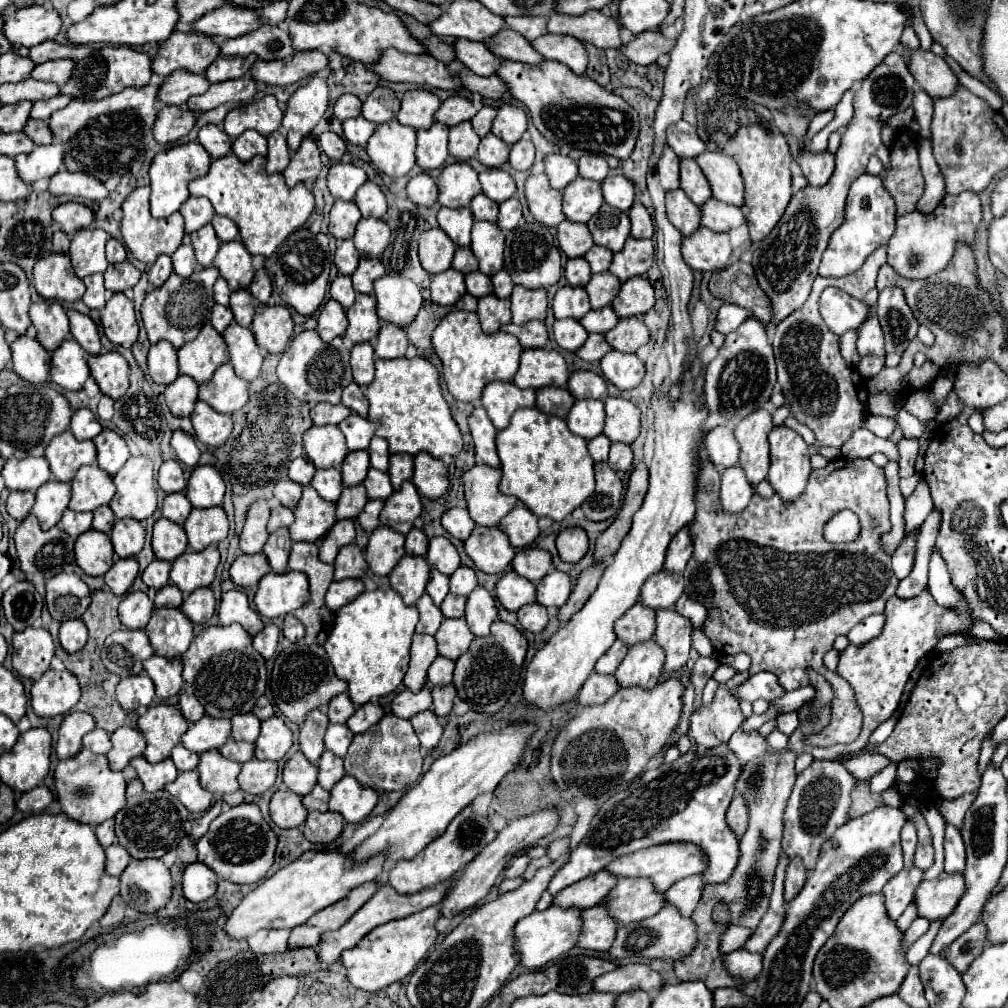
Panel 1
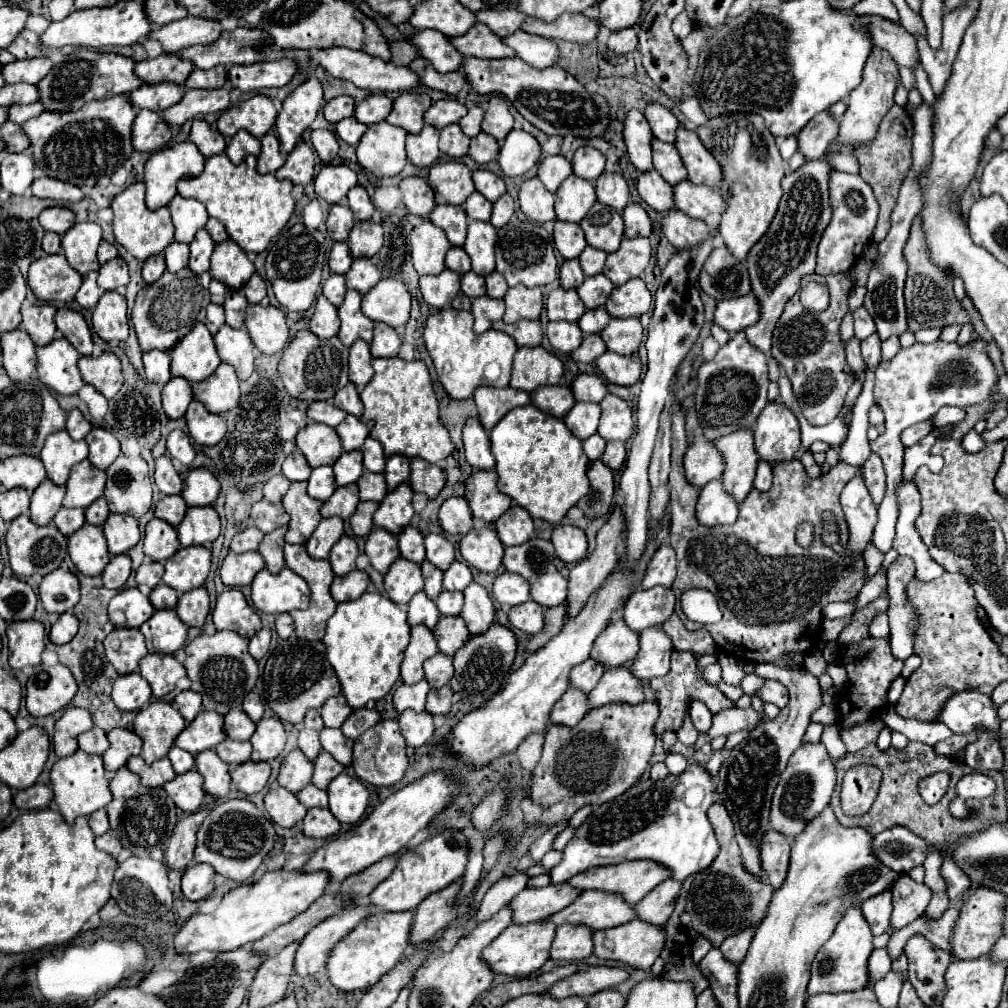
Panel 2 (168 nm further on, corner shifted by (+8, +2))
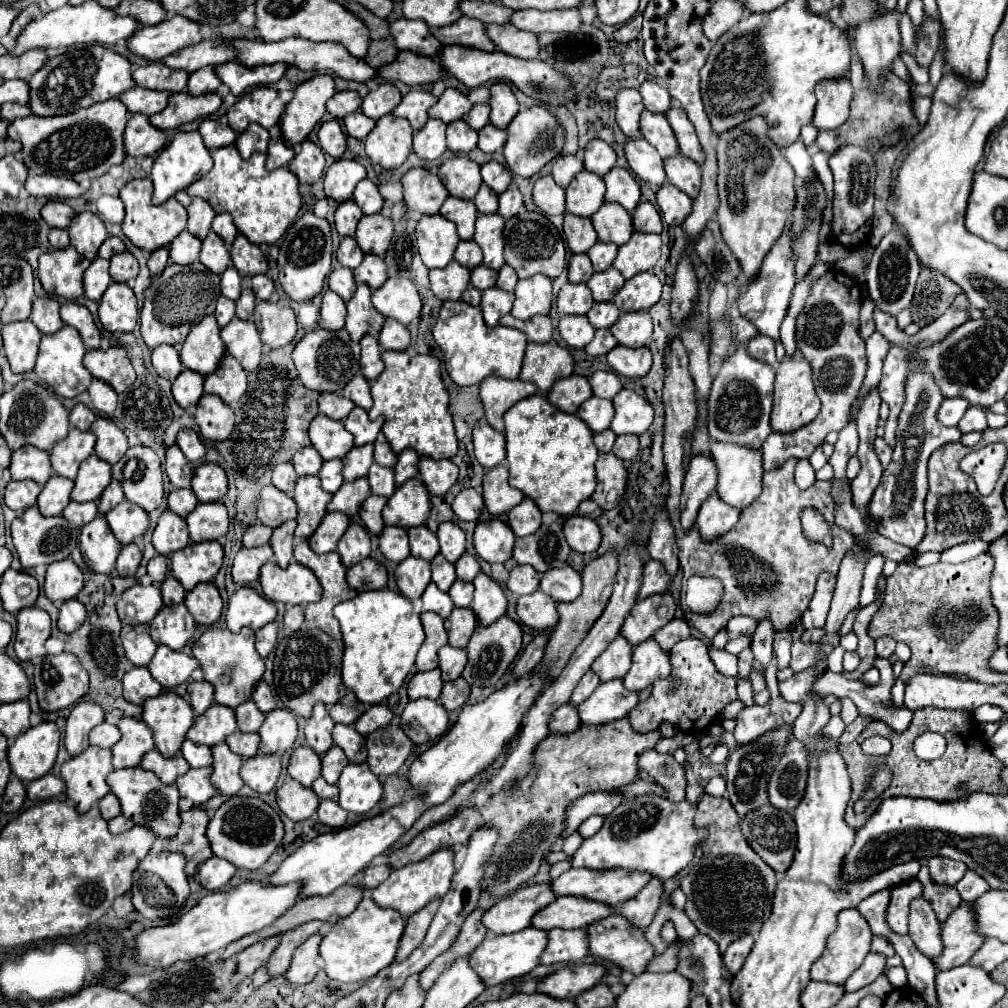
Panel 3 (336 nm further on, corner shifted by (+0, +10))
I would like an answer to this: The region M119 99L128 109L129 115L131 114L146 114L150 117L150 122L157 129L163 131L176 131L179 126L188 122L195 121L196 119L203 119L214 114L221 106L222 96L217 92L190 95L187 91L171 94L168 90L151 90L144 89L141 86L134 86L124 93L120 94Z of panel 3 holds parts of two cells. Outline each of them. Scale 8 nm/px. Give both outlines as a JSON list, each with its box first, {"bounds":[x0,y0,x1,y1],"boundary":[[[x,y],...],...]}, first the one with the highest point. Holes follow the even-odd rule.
[{"bounds":[119,86,171,117],"boundary":[[[134,86],[120,94],[119,99],[131,114],[146,114],[151,117],[161,112],[168,106],[171,93],[168,90],[144,89],[141,86]]]},{"bounds":[150,91,222,131],"boundary":[[[187,91],[171,94],[168,106],[153,114],[150,122],[157,129],[176,131],[179,126],[214,114],[221,106],[222,96],[217,92],[190,95]]]}]

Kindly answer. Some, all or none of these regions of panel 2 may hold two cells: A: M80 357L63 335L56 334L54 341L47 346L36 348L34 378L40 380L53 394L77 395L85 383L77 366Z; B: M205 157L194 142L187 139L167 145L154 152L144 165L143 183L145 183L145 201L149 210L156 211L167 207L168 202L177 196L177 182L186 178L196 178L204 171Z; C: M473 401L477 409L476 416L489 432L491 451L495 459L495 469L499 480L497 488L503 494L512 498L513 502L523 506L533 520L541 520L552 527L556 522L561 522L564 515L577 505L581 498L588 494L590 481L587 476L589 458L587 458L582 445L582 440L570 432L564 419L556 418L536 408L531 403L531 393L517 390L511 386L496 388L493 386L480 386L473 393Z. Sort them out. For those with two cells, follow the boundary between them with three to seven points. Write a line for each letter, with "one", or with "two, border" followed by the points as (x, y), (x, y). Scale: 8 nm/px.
A: one
B: one
C: two, border (530, 403), (510, 409), (491, 428), (490, 432)

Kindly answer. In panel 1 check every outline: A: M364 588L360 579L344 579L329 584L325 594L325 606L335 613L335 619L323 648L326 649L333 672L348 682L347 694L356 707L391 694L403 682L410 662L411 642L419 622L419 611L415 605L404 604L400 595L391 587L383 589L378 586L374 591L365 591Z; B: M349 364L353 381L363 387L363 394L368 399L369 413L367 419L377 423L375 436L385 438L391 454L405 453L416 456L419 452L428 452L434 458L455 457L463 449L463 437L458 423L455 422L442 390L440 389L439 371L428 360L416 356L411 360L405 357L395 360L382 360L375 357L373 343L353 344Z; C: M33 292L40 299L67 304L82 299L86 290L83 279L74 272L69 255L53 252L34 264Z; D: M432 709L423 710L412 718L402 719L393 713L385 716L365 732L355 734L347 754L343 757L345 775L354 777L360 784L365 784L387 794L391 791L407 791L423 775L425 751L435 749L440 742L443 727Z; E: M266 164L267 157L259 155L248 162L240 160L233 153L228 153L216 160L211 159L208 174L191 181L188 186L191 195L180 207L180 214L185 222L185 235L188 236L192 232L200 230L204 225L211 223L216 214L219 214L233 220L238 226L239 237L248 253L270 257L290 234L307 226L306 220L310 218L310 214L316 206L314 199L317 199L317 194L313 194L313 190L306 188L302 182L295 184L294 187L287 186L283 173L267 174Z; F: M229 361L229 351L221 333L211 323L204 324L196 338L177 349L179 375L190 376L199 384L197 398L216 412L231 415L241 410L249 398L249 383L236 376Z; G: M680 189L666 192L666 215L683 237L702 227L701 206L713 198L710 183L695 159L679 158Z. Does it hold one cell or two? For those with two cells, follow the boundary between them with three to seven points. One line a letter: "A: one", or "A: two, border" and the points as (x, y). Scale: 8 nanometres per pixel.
A: two, border (364, 591), (349, 602), (334, 612)
B: two, border (376, 358), (374, 360), (373, 378), (363, 387)
C: one
D: two, border (409, 719), (419, 744), (425, 750)
E: two, border (190, 195), (205, 197), (212, 204), (216, 213)
F: two, border (227, 362), (222, 363), (212, 373), (208, 381), (199, 385)
G: two, border (680, 189), (693, 203), (700, 207)

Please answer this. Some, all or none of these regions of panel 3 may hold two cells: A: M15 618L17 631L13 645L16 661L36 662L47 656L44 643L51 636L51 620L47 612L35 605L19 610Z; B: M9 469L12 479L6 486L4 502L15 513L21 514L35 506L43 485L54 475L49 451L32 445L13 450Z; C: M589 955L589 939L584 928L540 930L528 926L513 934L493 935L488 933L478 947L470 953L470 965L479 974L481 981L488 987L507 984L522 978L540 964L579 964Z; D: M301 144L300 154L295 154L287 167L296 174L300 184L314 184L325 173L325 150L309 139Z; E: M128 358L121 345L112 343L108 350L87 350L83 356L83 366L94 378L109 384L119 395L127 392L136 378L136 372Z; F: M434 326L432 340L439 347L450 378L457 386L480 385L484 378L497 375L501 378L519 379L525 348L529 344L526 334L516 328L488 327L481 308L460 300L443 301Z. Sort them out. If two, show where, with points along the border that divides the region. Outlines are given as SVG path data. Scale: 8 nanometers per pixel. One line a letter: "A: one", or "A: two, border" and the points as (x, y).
A: one
B: two, border (12, 479), (29, 478), (42, 485)
C: two, border (548, 933), (547, 944), (539, 957), (541, 963)
D: one
E: one
F: one

